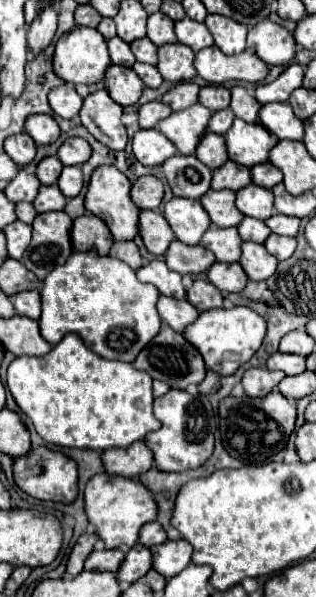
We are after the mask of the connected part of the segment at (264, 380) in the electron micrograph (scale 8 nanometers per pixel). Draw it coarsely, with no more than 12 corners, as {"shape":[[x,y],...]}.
{"shape":[[251,367],[243,373],[247,397],[271,393],[283,371]]}

